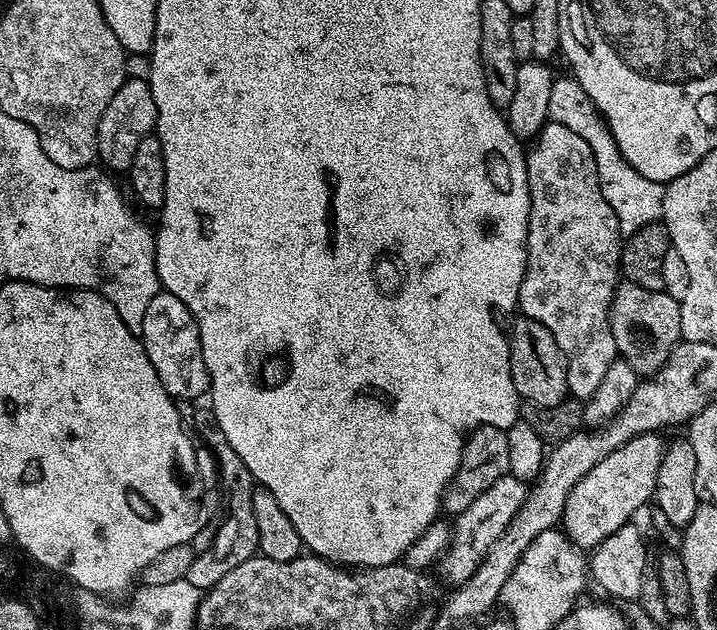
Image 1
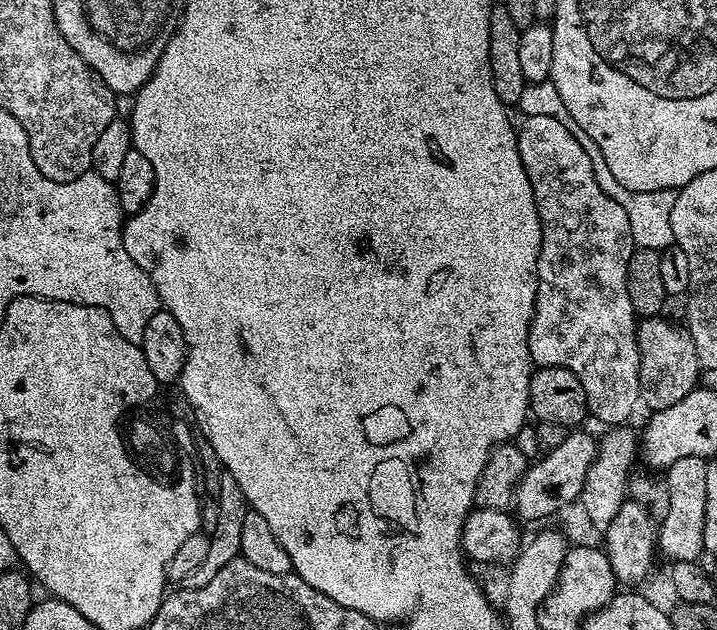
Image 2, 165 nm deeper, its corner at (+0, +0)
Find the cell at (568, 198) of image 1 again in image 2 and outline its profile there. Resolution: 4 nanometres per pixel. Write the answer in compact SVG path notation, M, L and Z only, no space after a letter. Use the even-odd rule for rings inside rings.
M530 116L523 122L516 141L522 166L534 190L542 230L542 246L536 263L536 309L532 325L528 327L532 363L542 368L570 370L570 374L582 382L582 390L586 390L589 413L597 416L604 426L620 426L636 404L638 408L641 403L640 351L636 341L638 317L626 290L626 270L634 251L630 218L626 218L626 210L622 210L617 200L604 193L596 177L593 157L588 157L587 150L580 145L581 137L561 117Z

